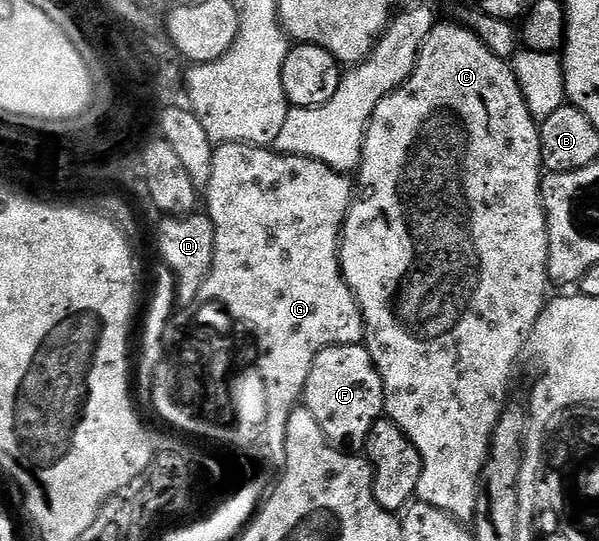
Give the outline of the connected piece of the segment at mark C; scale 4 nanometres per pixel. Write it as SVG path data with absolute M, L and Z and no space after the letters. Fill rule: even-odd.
M437 22L426 37L426 41L420 46L420 56L408 80L397 91L392 91L385 99L378 101L378 109L374 109L372 119L368 123L368 128L364 134L362 157L360 158L360 166L358 168L360 183L362 186L368 187L368 192L365 195L357 194L353 198L352 204L348 207L348 215L344 219L344 227L340 230L339 252L340 273L343 275L348 288L354 293L356 304L360 306L360 312L364 318L363 346L368 348L370 357L382 377L382 385L384 386L384 415L392 419L394 425L398 425L398 429L402 429L402 433L406 433L406 437L412 442L414 449L418 449L418 453L422 457L422 477L418 477L418 489L416 490L415 498L425 502L426 505L432 505L438 510L445 511L446 514L459 521L470 521L476 515L476 498L478 497L480 474L484 468L484 462L488 459L488 446L492 440L494 425L498 425L500 414L504 412L505 406L509 402L508 382L512 379L512 370L516 367L516 358L519 355L521 358L522 352L525 350L528 334L534 329L538 317L543 313L546 304L549 302L550 294L548 295L548 287L550 288L550 280L548 277L548 215L544 211L544 199L540 196L542 164L540 161L540 129L538 120L530 113L530 109L522 97L522 89L518 85L516 75L512 71L511 66L494 53L490 53L490 49L486 49L486 45L482 45L480 38L470 28L466 25L461 25L459 22L457 23Z

